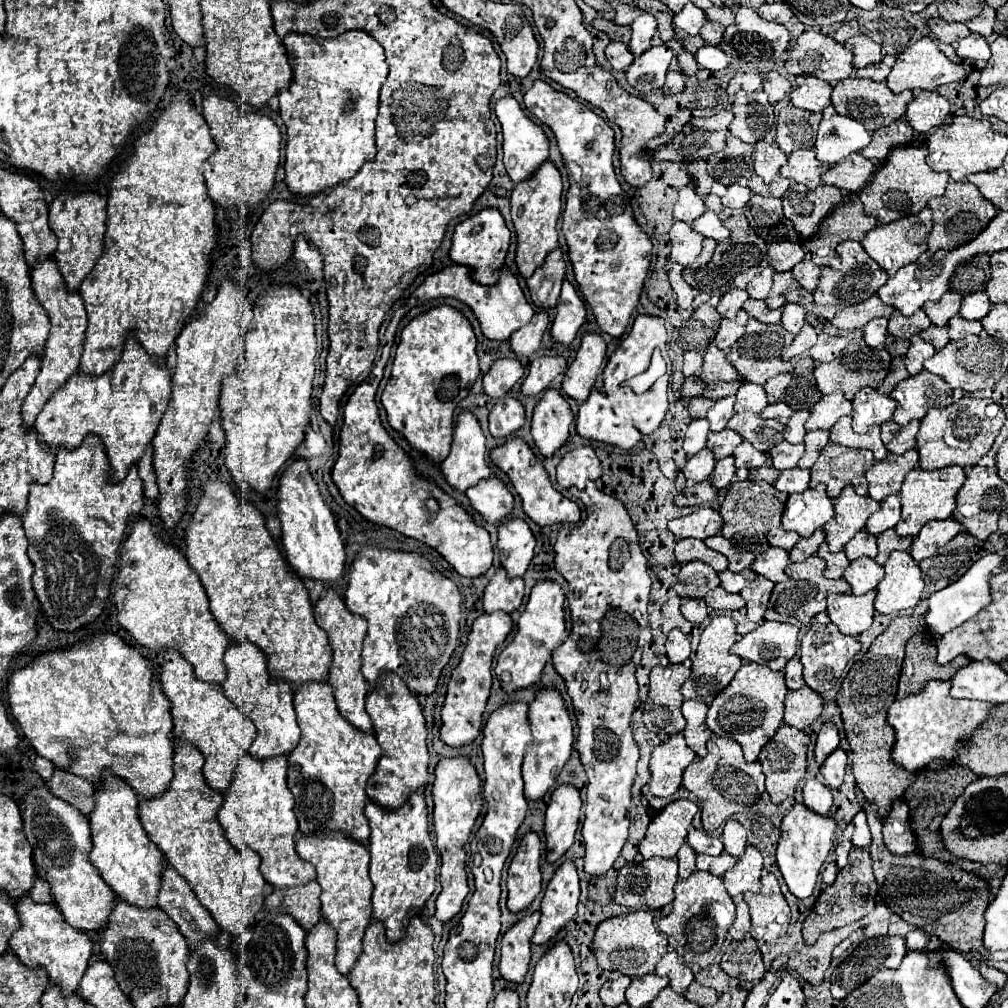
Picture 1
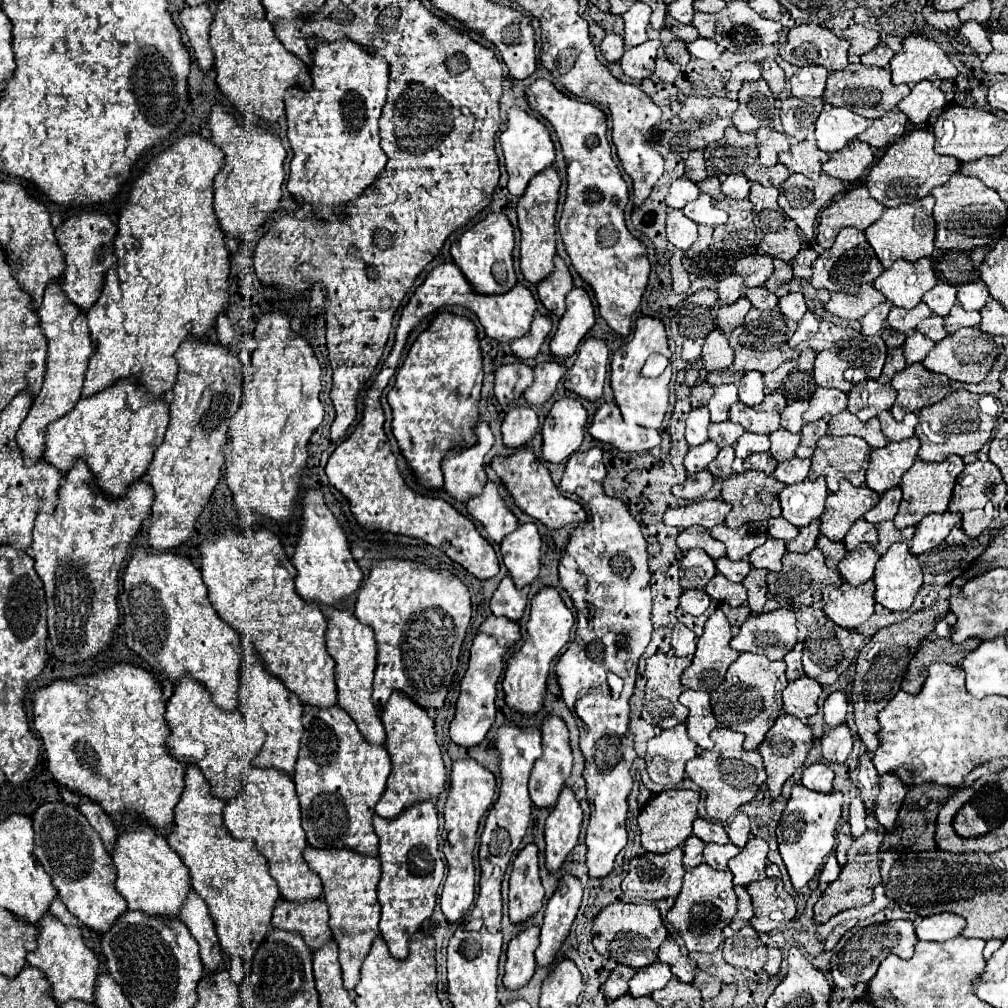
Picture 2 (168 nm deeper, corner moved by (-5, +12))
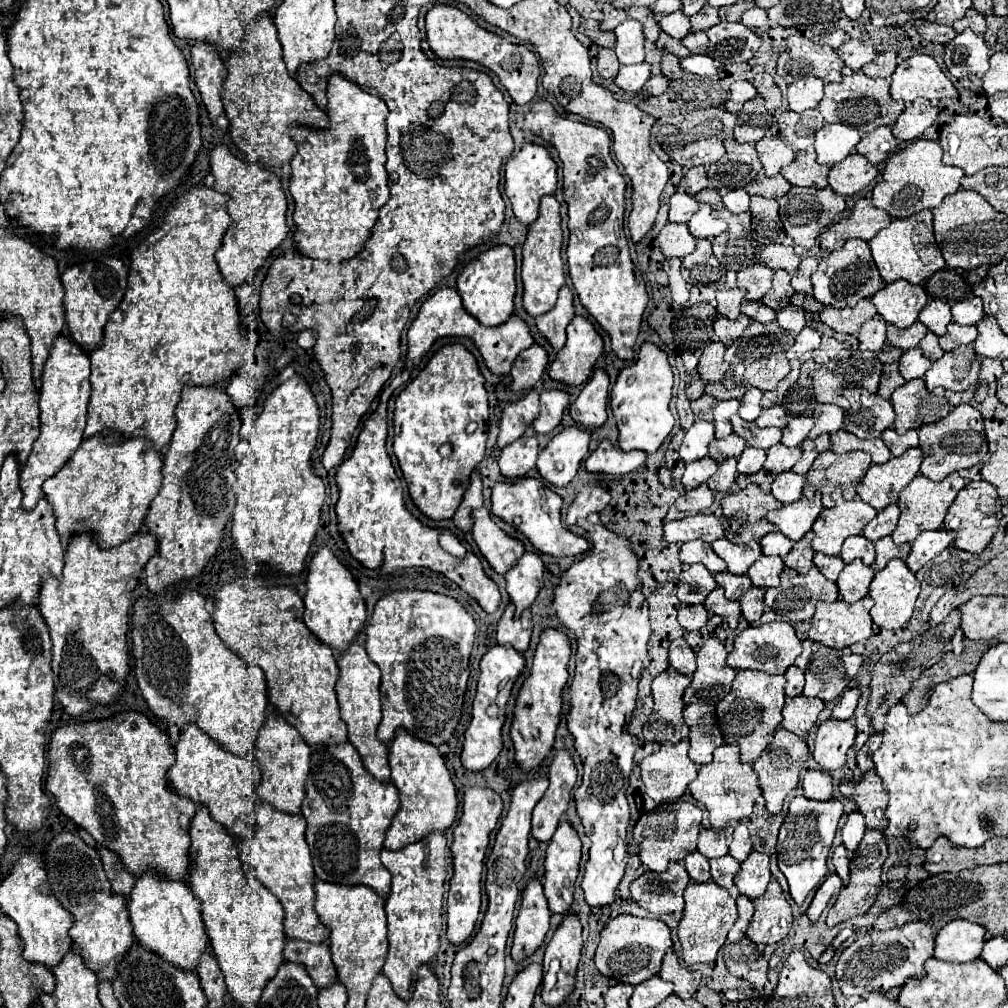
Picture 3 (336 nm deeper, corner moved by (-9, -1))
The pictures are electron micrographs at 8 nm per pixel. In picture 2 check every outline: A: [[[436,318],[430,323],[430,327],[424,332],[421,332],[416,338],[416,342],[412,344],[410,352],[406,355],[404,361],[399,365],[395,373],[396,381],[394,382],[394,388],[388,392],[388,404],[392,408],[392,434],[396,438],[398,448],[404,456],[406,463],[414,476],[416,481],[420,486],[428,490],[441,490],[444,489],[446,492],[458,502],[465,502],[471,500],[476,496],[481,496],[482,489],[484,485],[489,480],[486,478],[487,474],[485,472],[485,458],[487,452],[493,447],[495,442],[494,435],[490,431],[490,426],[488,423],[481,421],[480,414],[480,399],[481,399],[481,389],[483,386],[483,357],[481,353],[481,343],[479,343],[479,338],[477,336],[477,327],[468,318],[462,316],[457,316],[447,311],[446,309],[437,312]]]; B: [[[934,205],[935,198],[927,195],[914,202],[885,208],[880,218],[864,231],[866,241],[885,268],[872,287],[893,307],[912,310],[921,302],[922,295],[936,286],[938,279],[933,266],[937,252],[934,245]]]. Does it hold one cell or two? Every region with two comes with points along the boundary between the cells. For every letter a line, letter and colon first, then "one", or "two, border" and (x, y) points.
A: two, border (480, 421), (474, 427), (475, 442), (452, 449), (443, 458), (443, 488)
B: two, border (933, 257), (920, 257), (913, 262), (899, 258), (885, 269)

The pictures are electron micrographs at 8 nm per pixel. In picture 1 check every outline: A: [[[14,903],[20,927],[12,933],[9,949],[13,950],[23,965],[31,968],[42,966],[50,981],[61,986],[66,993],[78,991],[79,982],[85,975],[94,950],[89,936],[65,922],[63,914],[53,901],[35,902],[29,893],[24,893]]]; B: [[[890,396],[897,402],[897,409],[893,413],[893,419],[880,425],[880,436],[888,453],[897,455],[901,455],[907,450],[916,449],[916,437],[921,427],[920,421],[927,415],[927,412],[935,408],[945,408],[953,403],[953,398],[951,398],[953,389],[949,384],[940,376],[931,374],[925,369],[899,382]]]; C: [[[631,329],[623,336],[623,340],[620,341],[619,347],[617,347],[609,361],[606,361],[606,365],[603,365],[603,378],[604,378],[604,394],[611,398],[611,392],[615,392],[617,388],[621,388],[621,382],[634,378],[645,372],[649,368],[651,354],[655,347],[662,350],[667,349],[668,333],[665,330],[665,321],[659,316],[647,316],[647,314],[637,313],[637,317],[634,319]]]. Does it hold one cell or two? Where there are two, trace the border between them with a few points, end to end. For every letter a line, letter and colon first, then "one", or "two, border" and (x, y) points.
A: one
B: two, border (892, 419), (901, 425), (915, 418), (919, 421)
C: one

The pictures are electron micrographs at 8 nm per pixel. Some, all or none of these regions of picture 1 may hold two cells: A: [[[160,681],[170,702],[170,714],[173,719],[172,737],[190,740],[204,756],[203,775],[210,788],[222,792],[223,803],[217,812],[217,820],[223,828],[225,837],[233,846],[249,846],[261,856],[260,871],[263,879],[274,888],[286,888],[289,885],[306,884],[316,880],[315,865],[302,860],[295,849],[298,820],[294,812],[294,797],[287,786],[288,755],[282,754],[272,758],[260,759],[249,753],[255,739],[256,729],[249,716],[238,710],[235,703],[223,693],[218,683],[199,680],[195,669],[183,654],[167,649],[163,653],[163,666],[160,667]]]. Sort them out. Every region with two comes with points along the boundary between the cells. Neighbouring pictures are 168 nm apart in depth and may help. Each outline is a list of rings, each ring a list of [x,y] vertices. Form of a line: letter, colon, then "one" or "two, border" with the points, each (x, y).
A: two, border (248, 752), (239, 759), (227, 786), (222, 792)

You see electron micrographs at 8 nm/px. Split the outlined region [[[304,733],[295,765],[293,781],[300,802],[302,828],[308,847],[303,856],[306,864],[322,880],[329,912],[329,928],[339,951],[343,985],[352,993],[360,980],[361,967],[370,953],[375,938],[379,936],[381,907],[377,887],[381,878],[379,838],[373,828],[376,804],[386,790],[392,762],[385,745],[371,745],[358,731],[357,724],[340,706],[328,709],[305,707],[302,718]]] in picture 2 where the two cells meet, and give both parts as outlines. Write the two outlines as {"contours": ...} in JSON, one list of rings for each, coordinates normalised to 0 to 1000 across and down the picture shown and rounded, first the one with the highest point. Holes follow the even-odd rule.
{"contours":[[[[335,699],[325,703],[303,701],[300,716],[302,727],[291,775],[305,837],[313,842],[344,842],[376,850],[370,811],[389,764],[382,739],[365,737],[353,716]]],[[[308,838],[301,846],[304,857],[319,873],[321,889],[326,905],[326,921],[336,943],[340,977],[349,985],[357,972],[358,959],[367,945],[372,931],[376,929],[378,900],[374,880],[378,871],[376,850],[363,849],[349,843],[330,844],[313,842]]]]}

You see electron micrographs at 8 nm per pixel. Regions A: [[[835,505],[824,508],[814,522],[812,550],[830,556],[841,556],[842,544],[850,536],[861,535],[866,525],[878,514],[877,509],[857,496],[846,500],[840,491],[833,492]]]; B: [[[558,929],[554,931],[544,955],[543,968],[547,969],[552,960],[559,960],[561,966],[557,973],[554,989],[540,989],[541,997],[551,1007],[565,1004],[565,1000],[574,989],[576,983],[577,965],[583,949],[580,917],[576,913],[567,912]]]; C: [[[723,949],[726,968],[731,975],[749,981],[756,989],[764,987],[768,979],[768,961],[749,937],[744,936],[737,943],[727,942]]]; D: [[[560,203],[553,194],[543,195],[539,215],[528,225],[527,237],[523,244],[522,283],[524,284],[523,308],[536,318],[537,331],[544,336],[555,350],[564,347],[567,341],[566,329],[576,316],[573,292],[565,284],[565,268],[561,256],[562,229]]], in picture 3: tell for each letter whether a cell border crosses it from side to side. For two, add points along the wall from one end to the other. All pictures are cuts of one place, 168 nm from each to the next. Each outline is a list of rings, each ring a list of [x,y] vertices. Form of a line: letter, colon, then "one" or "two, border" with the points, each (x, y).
A: one
B: one
C: one
D: two, border (565, 284), (558, 291), (553, 307), (536, 318)

